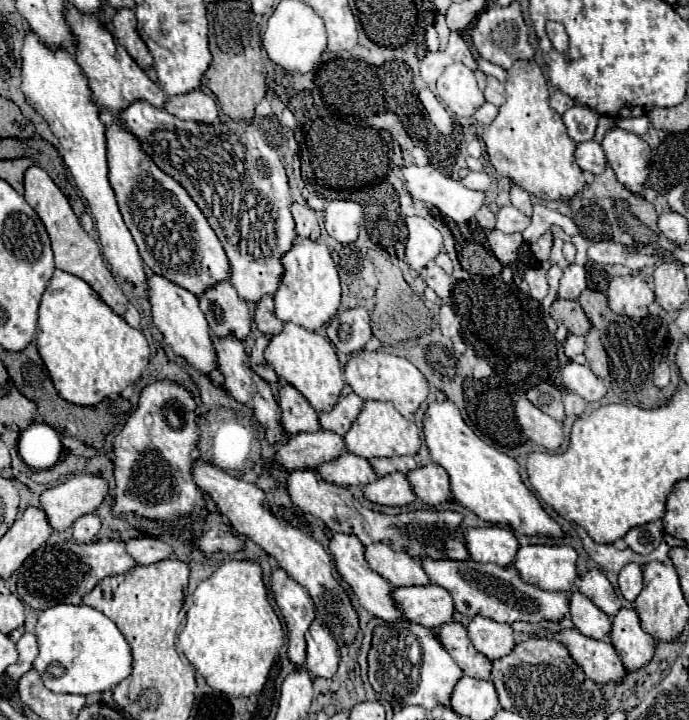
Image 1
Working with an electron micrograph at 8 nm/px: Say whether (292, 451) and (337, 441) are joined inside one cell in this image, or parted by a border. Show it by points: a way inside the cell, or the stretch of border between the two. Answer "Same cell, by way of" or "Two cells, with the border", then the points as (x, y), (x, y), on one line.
Same cell, by way of (302, 444)

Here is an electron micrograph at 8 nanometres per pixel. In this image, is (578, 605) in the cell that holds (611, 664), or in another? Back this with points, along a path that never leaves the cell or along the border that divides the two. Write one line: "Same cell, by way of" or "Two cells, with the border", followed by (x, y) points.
Two cells, with the border (574, 627), (579, 632), (581, 632), (581, 634), (584, 634), (589, 638), (594, 638), (595, 640), (610, 641)

